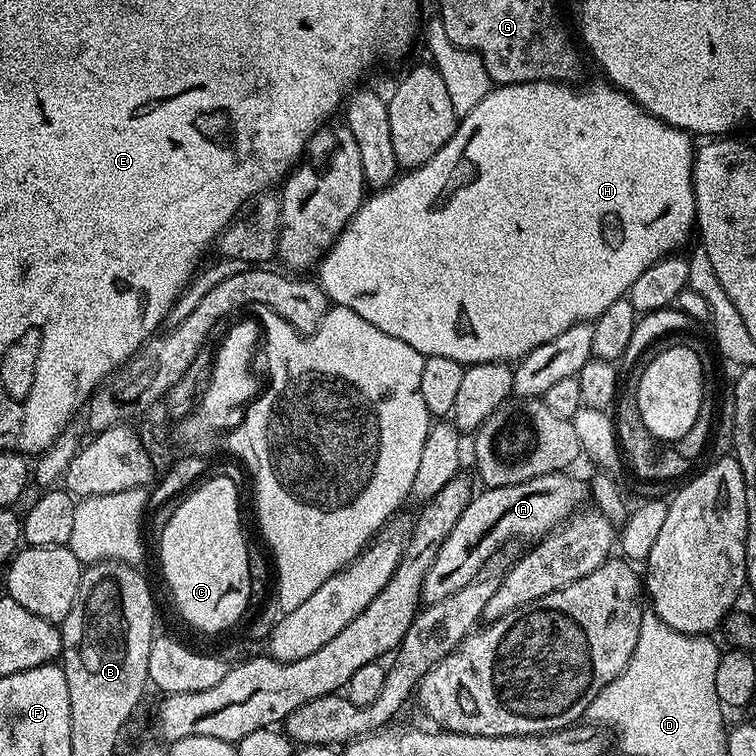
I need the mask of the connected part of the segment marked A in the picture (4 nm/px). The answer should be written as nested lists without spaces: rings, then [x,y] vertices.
[[[551,472],[530,482],[505,488],[484,488],[473,495],[462,510],[462,518],[454,522],[454,530],[442,542],[424,583],[425,605],[439,602],[474,581],[489,567],[488,559],[507,540],[535,542],[563,524],[586,500],[586,484],[564,472]]]

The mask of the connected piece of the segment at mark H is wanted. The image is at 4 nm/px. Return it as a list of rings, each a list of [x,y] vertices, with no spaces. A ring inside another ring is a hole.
[[[539,80],[538,82],[501,84],[493,87],[492,91],[486,94],[486,98],[482,98],[482,102],[478,102],[478,106],[474,106],[474,110],[470,110],[462,117],[457,123],[456,133],[450,138],[450,142],[446,142],[446,146],[442,146],[442,150],[438,150],[438,154],[434,154],[434,158],[430,158],[430,162],[426,162],[421,168],[408,170],[397,175],[396,179],[387,188],[373,191],[365,199],[364,205],[356,211],[352,221],[344,227],[344,233],[332,244],[332,247],[328,249],[328,255],[318,265],[318,273],[320,272],[318,283],[321,290],[328,296],[329,301],[337,308],[354,310],[354,314],[366,318],[366,322],[370,322],[370,326],[378,326],[378,330],[390,334],[390,338],[398,338],[402,342],[414,346],[414,350],[421,352],[424,357],[454,358],[454,362],[467,366],[470,364],[485,364],[486,362],[519,362],[524,357],[529,356],[538,346],[550,342],[550,338],[558,338],[558,334],[562,334],[562,330],[570,330],[570,326],[575,324],[594,322],[609,306],[614,306],[614,302],[625,299],[630,286],[634,286],[634,282],[638,282],[642,270],[654,266],[654,262],[658,262],[666,256],[673,255],[687,242],[688,235],[691,232],[693,235],[696,222],[696,199],[694,198],[694,186],[692,185],[694,143],[692,144],[693,137],[689,133],[682,131],[681,128],[675,128],[666,122],[662,122],[657,116],[650,115],[645,108],[640,107],[621,88],[616,88],[607,82],[599,83],[588,84],[585,88],[572,88],[576,86],[568,82]]]

